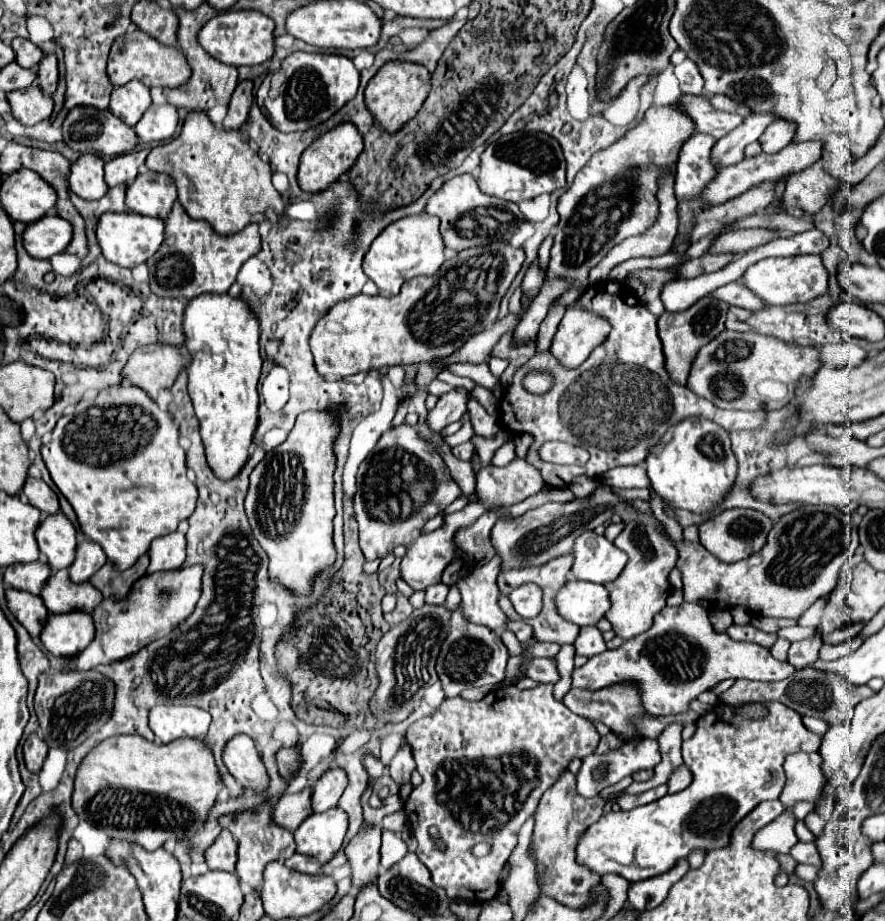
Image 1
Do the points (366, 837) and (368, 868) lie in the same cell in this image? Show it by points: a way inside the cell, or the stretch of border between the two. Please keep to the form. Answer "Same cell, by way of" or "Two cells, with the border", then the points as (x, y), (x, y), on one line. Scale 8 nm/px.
Same cell, by way of (360, 867)

